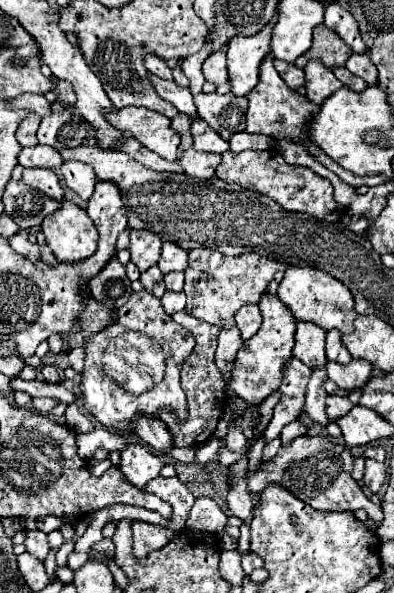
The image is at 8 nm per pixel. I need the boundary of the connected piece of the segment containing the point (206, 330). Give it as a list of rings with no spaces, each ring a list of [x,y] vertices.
[[[184,311],[175,313],[172,318],[187,328],[195,336],[195,342],[197,342],[193,352],[187,358],[187,366],[183,366],[183,370],[181,370],[181,386],[187,394],[189,418],[185,422],[177,422],[175,418],[171,418],[167,408],[161,412],[159,418],[167,424],[167,428],[173,434],[173,440],[175,440],[177,446],[197,446],[199,442],[205,442],[207,438],[213,436],[213,432],[217,428],[217,422],[223,416],[223,410],[227,406],[227,398],[229,398],[229,394],[225,390],[225,384],[223,384],[219,372],[217,372],[215,364],[213,364],[213,356],[215,356],[215,348],[217,348],[217,336],[219,336],[221,330],[213,324],[207,324],[199,318],[193,318]]]

